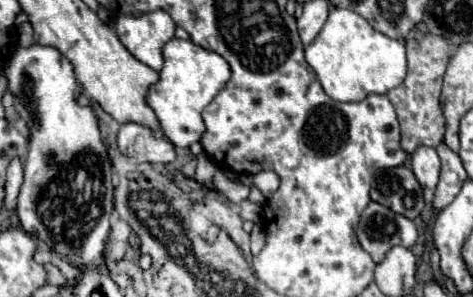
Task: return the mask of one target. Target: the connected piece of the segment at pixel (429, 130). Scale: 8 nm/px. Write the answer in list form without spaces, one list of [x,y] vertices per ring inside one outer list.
[[[423,35],[419,39],[405,41],[407,47],[407,77],[405,81],[387,93],[389,101],[397,109],[399,125],[401,125],[401,147],[407,153],[415,153],[417,147],[437,147],[443,143],[445,137],[445,117],[443,117],[443,103],[439,101],[439,93],[443,87],[443,75],[447,69],[449,59],[455,53],[455,45],[443,35]]]

